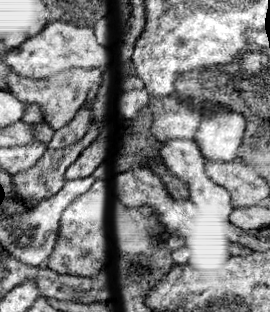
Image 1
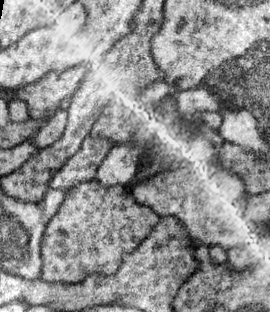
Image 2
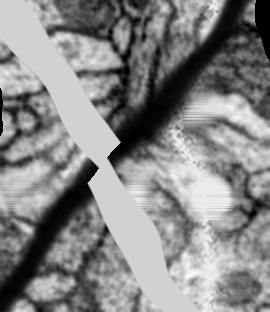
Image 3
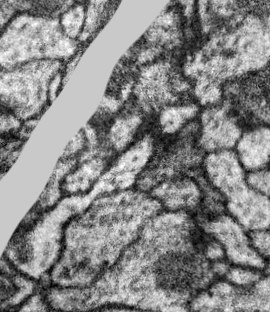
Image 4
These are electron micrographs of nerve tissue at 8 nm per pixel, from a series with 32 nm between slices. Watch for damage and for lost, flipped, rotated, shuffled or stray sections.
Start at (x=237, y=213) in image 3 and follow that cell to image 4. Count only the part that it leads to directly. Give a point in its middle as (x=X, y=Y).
(x=240, y=277)

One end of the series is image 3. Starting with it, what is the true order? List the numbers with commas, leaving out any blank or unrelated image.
3, 2, 1, 4

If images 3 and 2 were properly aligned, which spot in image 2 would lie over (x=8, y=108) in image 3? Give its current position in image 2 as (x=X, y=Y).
(x=5, y=98)

